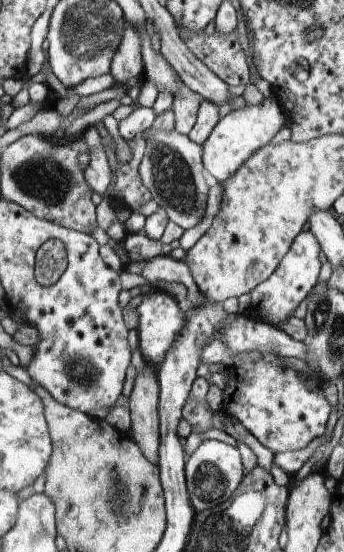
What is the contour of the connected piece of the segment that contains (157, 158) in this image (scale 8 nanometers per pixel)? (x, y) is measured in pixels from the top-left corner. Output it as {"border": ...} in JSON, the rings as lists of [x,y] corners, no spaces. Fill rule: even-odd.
{"border":[[[149,129],[147,150],[141,163],[142,183],[153,193],[155,202],[170,216],[171,221],[181,228],[196,227],[208,207],[210,185],[204,175],[203,146],[182,135],[178,130],[154,131]]]}

